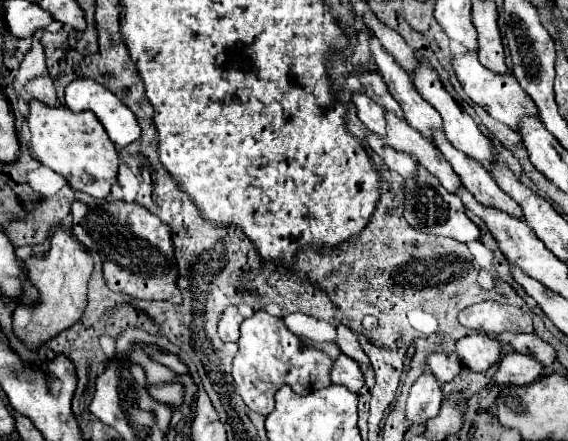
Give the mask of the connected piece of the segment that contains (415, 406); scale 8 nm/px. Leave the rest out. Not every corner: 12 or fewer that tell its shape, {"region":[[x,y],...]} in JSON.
{"region":[[426,371],[408,393],[406,421],[440,413],[440,383]]}

